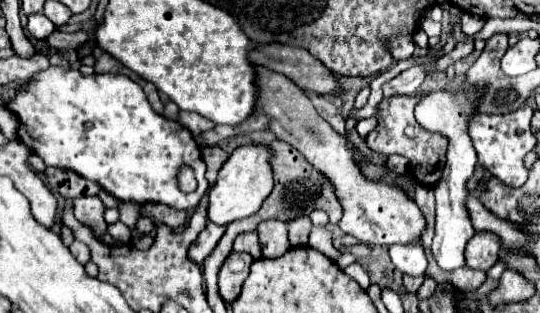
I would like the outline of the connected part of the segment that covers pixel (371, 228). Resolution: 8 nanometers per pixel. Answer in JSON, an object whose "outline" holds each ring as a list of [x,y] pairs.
{"outline":[[[256,66],[256,104],[252,114],[242,124],[216,126],[202,136],[204,142],[212,146],[224,138],[250,130],[274,132],[278,140],[292,144],[308,158],[308,162],[312,162],[312,166],[316,166],[316,170],[324,172],[324,176],[336,186],[336,196],[340,198],[340,204],[344,208],[344,216],[338,224],[344,234],[350,234],[358,242],[368,246],[416,244],[422,238],[426,230],[426,220],[416,202],[394,186],[388,186],[384,182],[368,182],[358,164],[352,160],[352,152],[346,148],[346,140],[336,134],[326,120],[318,116],[306,92],[298,88],[290,78],[284,78],[284,74],[272,72],[264,66]]]}

